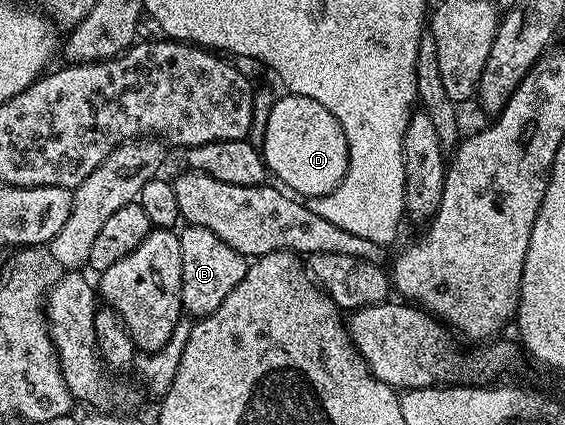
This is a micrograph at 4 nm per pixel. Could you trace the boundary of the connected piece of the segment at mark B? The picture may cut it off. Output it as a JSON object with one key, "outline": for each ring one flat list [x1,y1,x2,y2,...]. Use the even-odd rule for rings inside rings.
{"outline":[[184,226,178,232,181,245,181,301,188,316,202,317,211,315,237,289,237,281,245,277,249,263,237,249,225,245,217,233,209,233,204,227]]}

